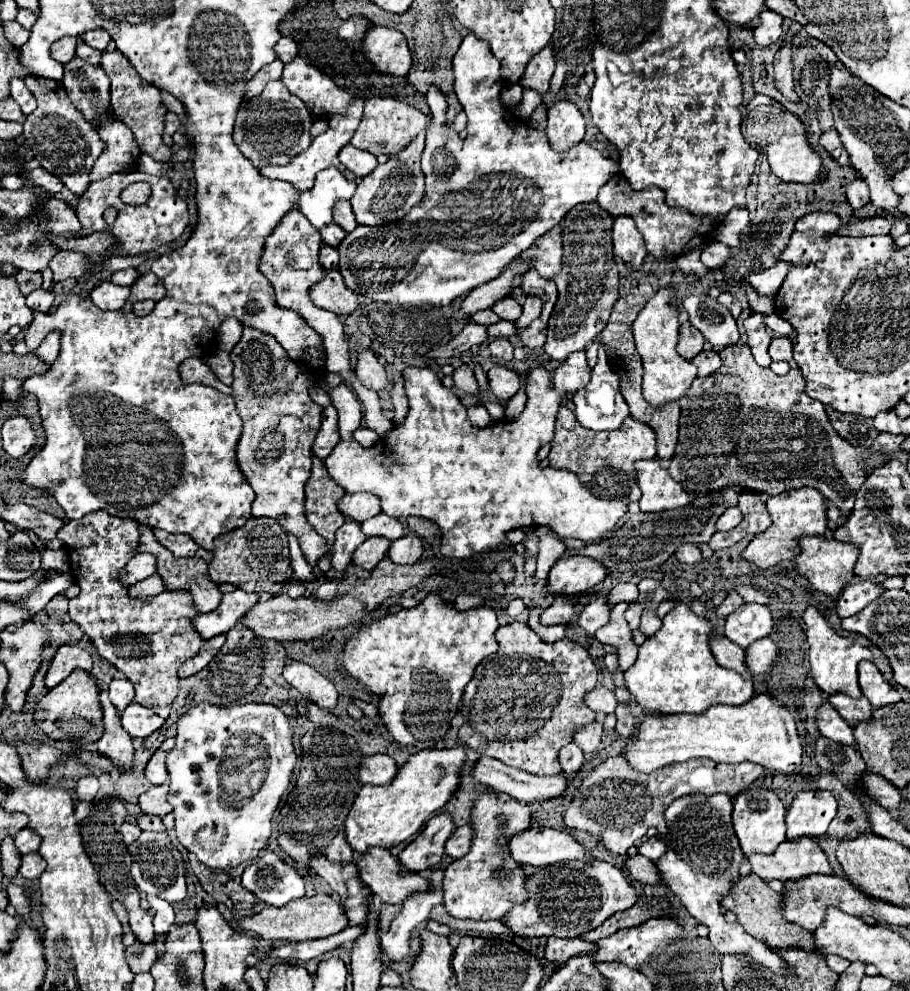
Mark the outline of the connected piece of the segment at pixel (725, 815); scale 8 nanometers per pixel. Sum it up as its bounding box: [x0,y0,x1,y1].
[655,794,787,974]

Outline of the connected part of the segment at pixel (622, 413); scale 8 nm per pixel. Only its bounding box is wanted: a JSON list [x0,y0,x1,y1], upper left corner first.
[573,346,629,430]

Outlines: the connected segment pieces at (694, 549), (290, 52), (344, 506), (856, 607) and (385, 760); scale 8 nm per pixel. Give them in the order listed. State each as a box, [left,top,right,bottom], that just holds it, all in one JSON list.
[[673,544,703,564],[275,38,297,64],[337,494,381,522],[837,582,883,618],[359,754,399,786]]

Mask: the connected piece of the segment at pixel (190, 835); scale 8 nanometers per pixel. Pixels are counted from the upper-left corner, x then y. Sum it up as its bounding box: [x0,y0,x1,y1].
[167,702,297,870]

